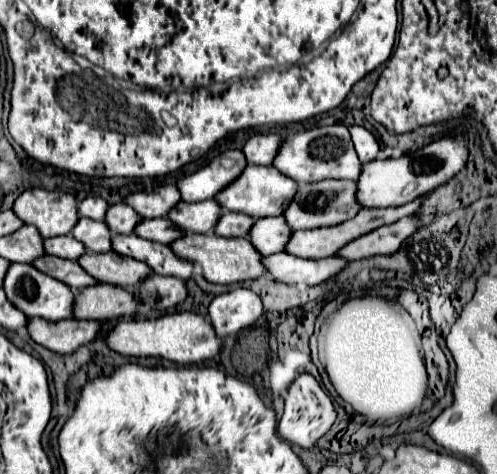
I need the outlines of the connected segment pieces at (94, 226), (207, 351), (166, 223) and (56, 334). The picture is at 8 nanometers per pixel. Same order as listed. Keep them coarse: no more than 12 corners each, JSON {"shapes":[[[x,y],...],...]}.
{"shapes":[[[80,218],[72,236],[90,252],[110,252],[112,232],[104,222]],[[194,312],[118,322],[108,346],[180,366],[212,360],[222,338]],[[144,220],[136,236],[172,244],[184,238],[170,220]],[[30,318],[34,342],[72,354],[94,342],[102,322]]]}

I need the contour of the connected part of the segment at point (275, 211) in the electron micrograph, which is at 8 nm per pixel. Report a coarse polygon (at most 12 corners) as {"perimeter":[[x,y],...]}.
{"perimeter":[[248,164],[216,200],[252,218],[280,216],[296,180]]}

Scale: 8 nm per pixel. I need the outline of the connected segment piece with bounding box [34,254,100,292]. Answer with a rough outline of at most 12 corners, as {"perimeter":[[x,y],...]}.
{"perimeter":[[42,256],[34,264],[74,292],[100,284],[74,260]]}

